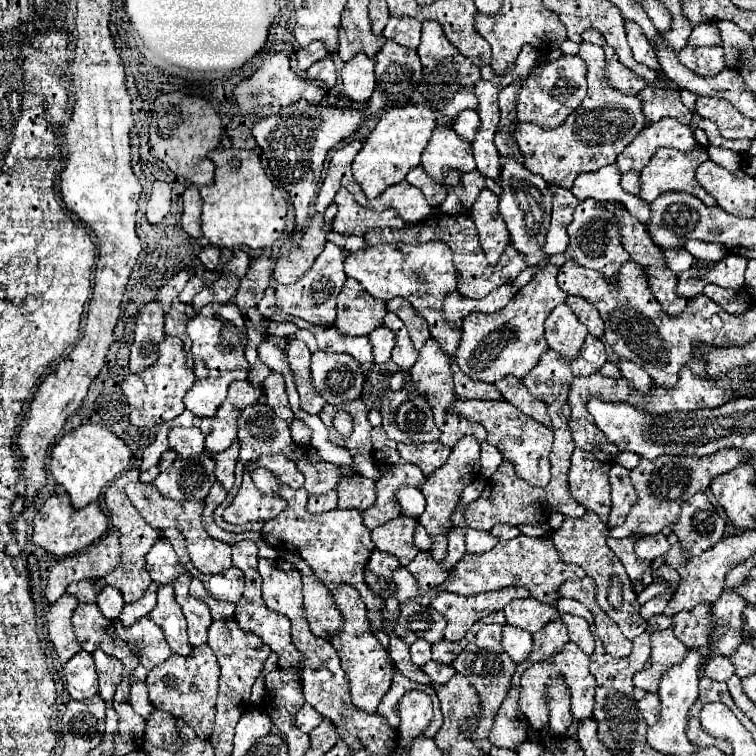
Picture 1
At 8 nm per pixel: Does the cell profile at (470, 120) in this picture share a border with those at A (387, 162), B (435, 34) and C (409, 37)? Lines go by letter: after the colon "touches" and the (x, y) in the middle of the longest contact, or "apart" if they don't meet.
A: apart
B: touches (462, 111)
C: apart

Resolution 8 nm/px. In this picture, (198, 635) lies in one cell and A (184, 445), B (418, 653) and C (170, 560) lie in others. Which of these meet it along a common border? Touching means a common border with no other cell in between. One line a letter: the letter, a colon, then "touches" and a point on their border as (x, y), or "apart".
A: apart
B: apart
C: touches (179, 575)

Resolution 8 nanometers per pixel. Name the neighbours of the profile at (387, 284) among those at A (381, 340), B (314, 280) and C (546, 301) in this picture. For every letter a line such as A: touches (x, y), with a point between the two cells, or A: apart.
A: apart
B: touches (344, 266)
C: touches (458, 343)

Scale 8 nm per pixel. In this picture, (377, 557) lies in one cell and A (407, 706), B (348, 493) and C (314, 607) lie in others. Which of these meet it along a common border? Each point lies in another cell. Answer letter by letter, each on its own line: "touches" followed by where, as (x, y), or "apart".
A: apart
B: apart
C: apart

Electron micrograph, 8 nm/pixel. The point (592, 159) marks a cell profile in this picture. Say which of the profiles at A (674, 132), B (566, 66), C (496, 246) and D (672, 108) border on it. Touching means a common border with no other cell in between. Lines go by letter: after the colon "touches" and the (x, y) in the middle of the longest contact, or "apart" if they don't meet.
A: touches (629, 143)
B: touches (573, 110)
C: apart
D: touches (642, 109)

